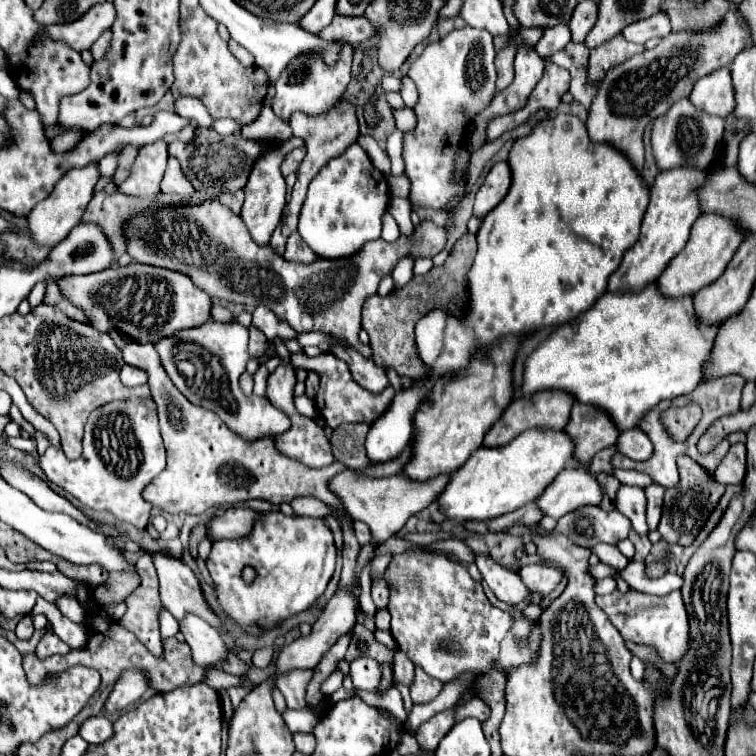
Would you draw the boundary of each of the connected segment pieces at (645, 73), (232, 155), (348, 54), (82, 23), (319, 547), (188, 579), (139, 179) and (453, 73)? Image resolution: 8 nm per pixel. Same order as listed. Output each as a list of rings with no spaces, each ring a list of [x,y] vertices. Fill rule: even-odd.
[[[729,12],[723,22],[711,30],[711,32],[671,32],[657,48],[647,50],[639,56],[633,56],[629,60],[625,60],[623,64],[615,66],[605,80],[599,84],[597,88],[597,96],[593,98],[593,104],[589,108],[589,118],[587,118],[587,130],[589,130],[589,138],[599,144],[611,144],[613,148],[617,148],[619,152],[623,152],[629,162],[633,164],[633,168],[637,172],[641,172],[643,168],[643,130],[649,122],[653,122],[657,116],[665,114],[677,100],[687,98],[695,80],[725,68],[731,64],[731,60],[745,48],[745,40],[747,40],[747,24],[743,20],[743,16]]]
[[[197,128],[195,138],[191,142],[175,140],[169,144],[169,156],[177,158],[185,178],[193,184],[195,190],[205,192],[209,198],[217,198],[219,194],[235,194],[245,188],[247,178],[253,170],[253,164],[269,150],[275,150],[279,144],[275,142],[255,142],[249,138],[239,138],[237,146],[225,146],[225,138],[217,134],[213,128]]]
[[[343,48],[343,56],[339,58],[339,64],[335,68],[327,68],[319,56],[299,56],[299,60],[293,60],[287,70],[281,72],[279,80],[273,84],[275,96],[271,100],[271,108],[277,118],[287,122],[291,114],[303,112],[307,116],[319,116],[329,112],[343,96],[351,76],[351,58],[353,58],[353,48]]]
[[[113,2],[99,4],[83,16],[83,20],[77,20],[75,24],[55,24],[46,26],[43,30],[43,36],[53,40],[63,40],[69,44],[73,50],[83,52],[89,50],[91,44],[113,26],[117,18],[117,10]]]
[[[259,512],[251,532],[243,538],[235,540],[217,540],[213,542],[211,554],[207,558],[207,568],[211,578],[215,580],[217,598],[223,610],[237,620],[245,630],[259,634],[259,628],[271,628],[279,620],[285,620],[291,614],[307,610],[327,588],[335,572],[337,548],[333,540],[331,528],[325,524],[323,518],[309,518],[309,516],[285,516],[281,512]],[[243,566],[253,566],[257,570],[257,580],[247,586],[241,580]]]
[[[153,552],[153,560],[159,576],[161,602],[175,616],[175,620],[181,622],[187,614],[195,614],[215,630],[221,630],[221,622],[213,608],[205,602],[195,572],[185,562],[167,558],[161,552]]]
[[[163,140],[139,146],[139,154],[129,176],[117,188],[127,196],[157,196],[161,194],[161,178],[167,168],[167,144]]]
[[[467,26],[425,46],[423,54],[411,64],[408,75],[419,92],[415,104],[417,126],[403,132],[403,162],[405,176],[411,182],[409,200],[415,204],[443,208],[453,198],[465,194],[469,162],[463,172],[457,174],[457,156],[469,122],[481,114],[495,96],[497,72],[493,58],[493,36],[485,30]]]

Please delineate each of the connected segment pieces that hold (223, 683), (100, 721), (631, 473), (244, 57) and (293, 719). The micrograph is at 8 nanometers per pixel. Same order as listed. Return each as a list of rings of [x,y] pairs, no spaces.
[[[207,668],[205,670],[205,680],[203,682],[207,682],[211,688],[215,688],[215,690],[219,690],[219,688],[231,688],[231,686],[239,686],[241,684],[241,680],[237,678],[237,676],[231,676],[231,674],[227,674],[225,670],[219,670],[219,668]]]
[[[91,716],[79,728],[81,738],[89,744],[99,744],[101,740],[109,740],[111,732],[113,732],[111,720],[107,720],[105,716]]]
[[[615,468],[613,474],[617,476],[617,480],[621,484],[631,484],[631,486],[639,486],[639,488],[647,488],[649,484],[653,484],[653,480],[647,474],[641,474],[641,472],[635,472],[635,470],[619,470],[619,468]]]
[[[229,44],[229,50],[231,50],[231,54],[233,54],[243,66],[253,66],[253,56],[251,56],[251,52],[247,52],[241,44]]]
[[[309,708],[287,710],[283,714],[283,718],[285,718],[285,724],[291,732],[313,732],[317,722],[319,722],[319,716]]]

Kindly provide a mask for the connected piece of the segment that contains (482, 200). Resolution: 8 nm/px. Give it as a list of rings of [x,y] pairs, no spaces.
[[[497,162],[497,164],[489,170],[489,174],[487,174],[487,178],[485,178],[485,182],[483,182],[483,186],[481,186],[481,188],[477,190],[477,194],[475,194],[473,216],[481,220],[489,210],[493,210],[493,208],[505,198],[509,186],[511,186],[509,164],[507,164],[507,162]]]

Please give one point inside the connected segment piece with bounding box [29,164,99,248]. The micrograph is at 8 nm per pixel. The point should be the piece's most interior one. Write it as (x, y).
(50, 221)

